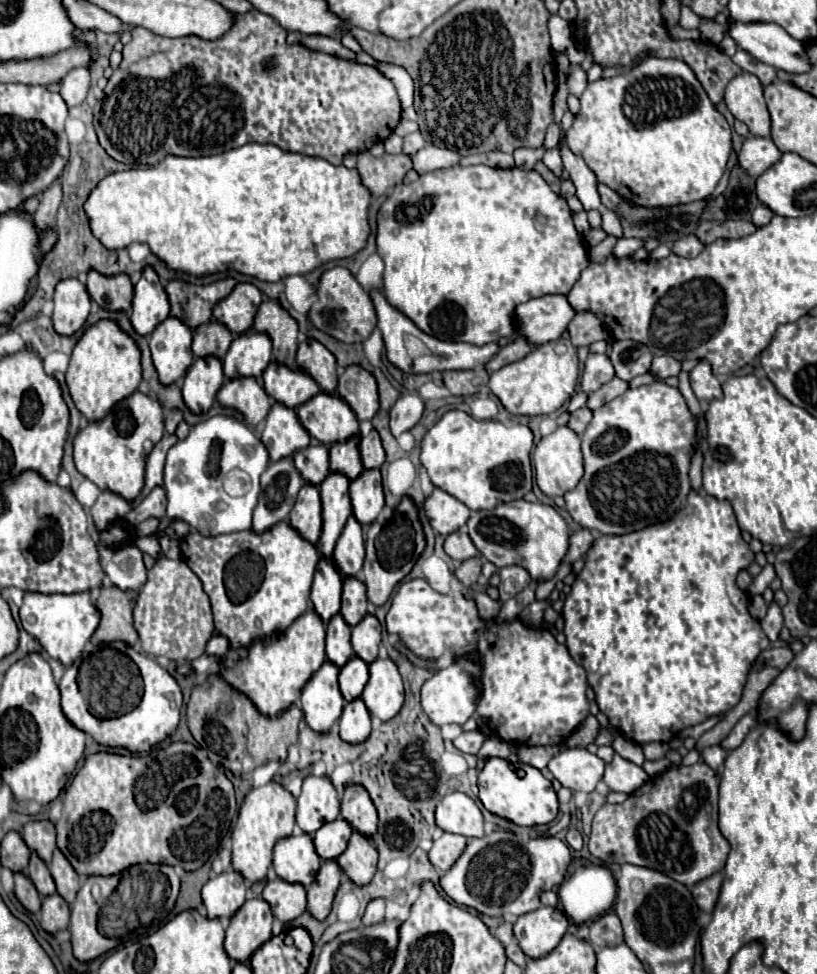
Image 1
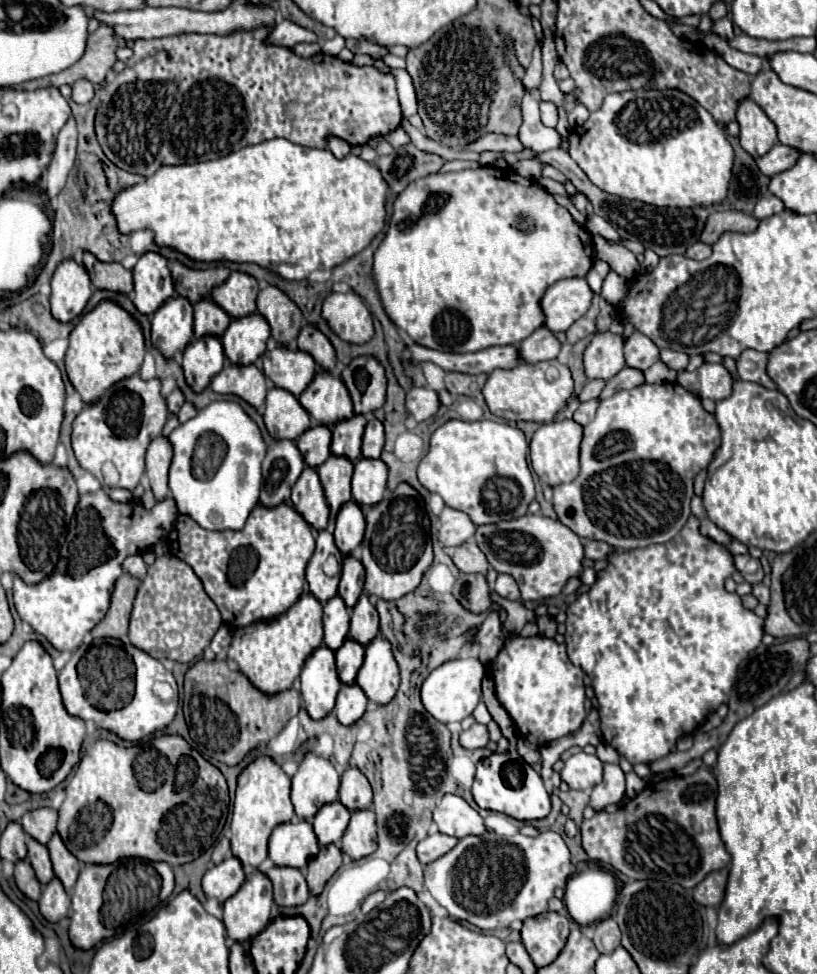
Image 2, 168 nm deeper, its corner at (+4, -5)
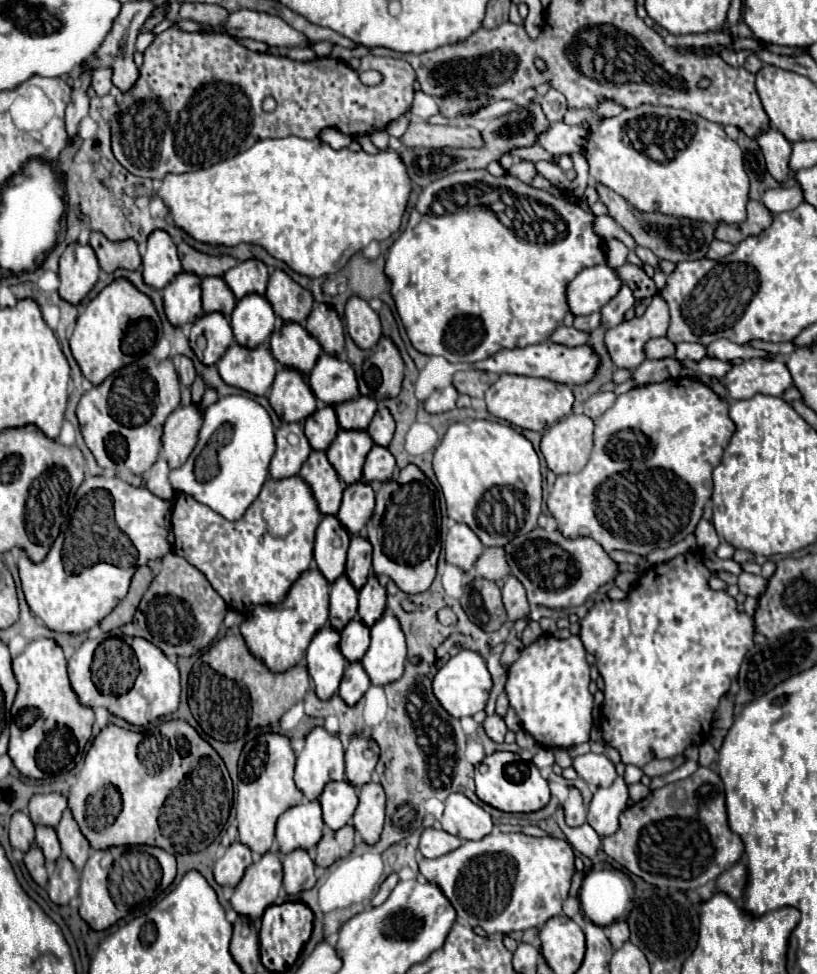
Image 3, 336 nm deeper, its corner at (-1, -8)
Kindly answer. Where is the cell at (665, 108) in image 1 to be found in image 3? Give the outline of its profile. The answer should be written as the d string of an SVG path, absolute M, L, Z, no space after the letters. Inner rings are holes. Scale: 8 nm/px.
M639 105L623 109L623 113L603 119L589 135L585 147L589 175L619 193L639 211L661 211L673 217L687 217L697 221L725 221L741 223L745 219L745 205L749 201L749 177L743 169L743 153L739 145L727 137L723 125L707 121L697 113L661 105Z

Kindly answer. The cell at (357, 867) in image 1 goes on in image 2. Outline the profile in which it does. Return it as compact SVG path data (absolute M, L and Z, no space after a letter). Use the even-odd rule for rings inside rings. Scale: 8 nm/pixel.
M370 808L354 810L350 824L340 838L342 852L350 858L364 858L376 850L376 814Z

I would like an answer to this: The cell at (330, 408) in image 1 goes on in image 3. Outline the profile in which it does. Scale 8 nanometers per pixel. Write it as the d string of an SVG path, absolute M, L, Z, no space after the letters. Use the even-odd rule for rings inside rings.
M327 353L317 359L313 371L309 373L309 387L315 393L317 401L331 407L353 401L359 395L351 365Z

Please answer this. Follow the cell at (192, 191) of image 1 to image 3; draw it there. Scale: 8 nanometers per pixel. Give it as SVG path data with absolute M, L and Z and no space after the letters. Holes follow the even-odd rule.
M285 137L257 141L251 149L207 169L181 175L169 173L163 177L155 197L165 203L175 227L183 229L195 241L225 247L253 243L299 275L323 277L341 271L371 241L385 241L393 235L401 225L409 193L411 179L393 151L381 151L377 155L355 153L351 149L333 151L317 137L313 141Z

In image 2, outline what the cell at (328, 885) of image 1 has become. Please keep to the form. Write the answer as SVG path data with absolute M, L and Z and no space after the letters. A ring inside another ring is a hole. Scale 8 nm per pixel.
M336 844L322 846L320 852L308 862L308 866L304 870L310 892L320 894L324 884L330 880L330 874L334 874L334 870L338 870L338 866L342 866L342 862L344 862L344 854Z

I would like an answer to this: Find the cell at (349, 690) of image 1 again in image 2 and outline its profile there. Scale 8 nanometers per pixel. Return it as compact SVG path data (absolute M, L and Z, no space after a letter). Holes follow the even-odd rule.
M346 638L344 644L336 650L336 668L344 684L354 684L362 660L364 660L364 646L352 638Z

